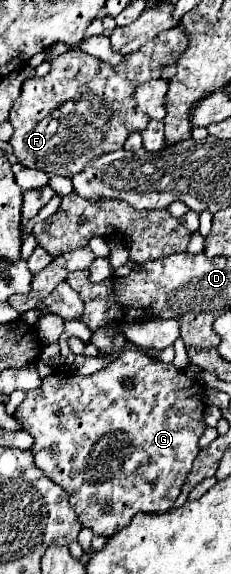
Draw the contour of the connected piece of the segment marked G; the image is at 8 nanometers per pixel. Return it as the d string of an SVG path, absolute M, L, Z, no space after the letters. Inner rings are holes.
M124 350L108 368L92 374L50 374L40 390L30 390L16 410L16 420L34 436L36 466L62 486L82 526L106 538L126 528L138 512L166 512L182 492L184 480L198 456L198 440L208 428L204 422L204 386L186 380L174 364L154 362L142 350Z

